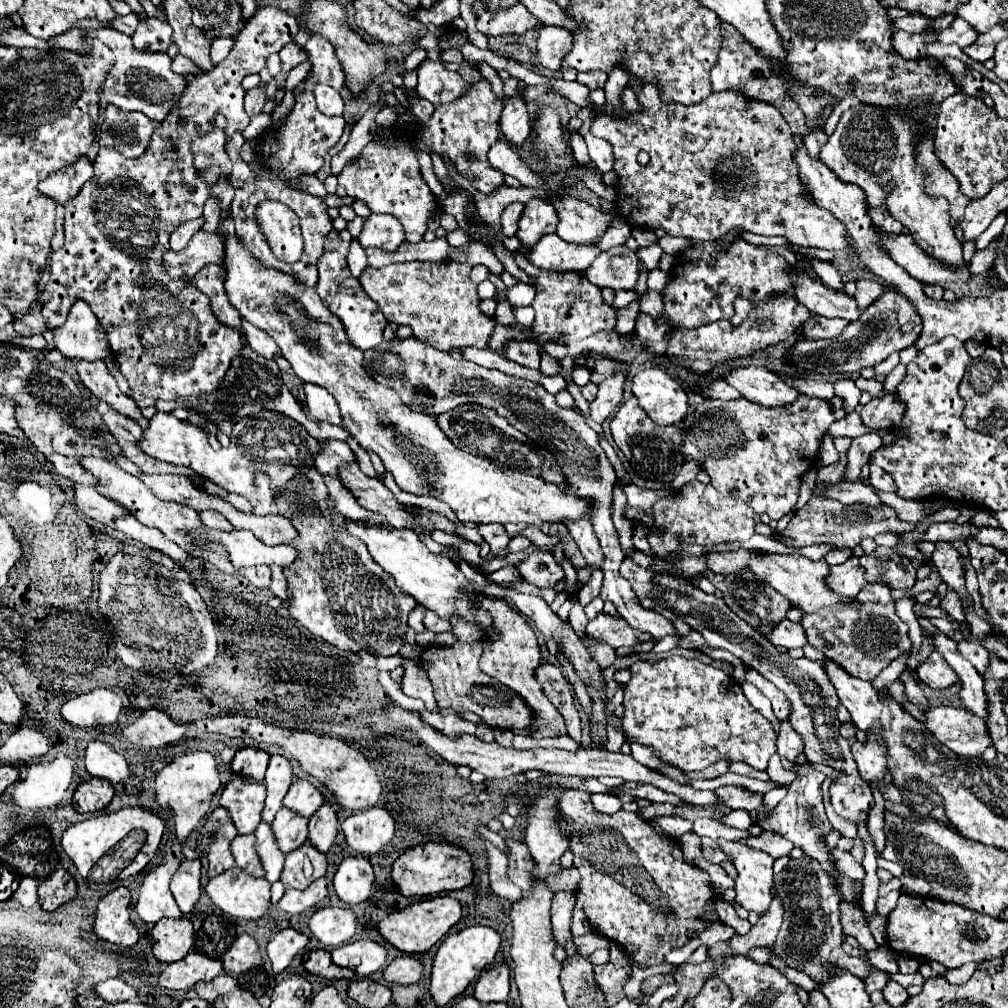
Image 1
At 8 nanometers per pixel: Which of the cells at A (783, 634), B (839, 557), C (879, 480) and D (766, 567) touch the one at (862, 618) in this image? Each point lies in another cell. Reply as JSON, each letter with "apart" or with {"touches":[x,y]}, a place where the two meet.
{"A":{"touches":[805,632]},"B":"apart","C":"apart","D":{"touches":[828,605]}}

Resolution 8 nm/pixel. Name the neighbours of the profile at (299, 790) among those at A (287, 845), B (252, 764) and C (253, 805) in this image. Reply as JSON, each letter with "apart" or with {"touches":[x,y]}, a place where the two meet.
{"A":{"touches":[295,812]},"B":"apart","C":"apart"}

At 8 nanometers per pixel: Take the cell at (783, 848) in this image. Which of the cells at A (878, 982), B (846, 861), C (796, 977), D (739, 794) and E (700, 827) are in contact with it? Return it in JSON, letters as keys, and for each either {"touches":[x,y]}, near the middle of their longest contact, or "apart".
{"A":"apart","B":"apart","C":"apart","D":"apart","E":{"touches":[743,838]}}

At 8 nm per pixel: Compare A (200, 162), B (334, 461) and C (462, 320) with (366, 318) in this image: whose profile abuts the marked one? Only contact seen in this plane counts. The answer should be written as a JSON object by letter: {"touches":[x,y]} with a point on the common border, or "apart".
{"A":{"touches":[338,319]},"B":"apart","C":{"touches":[373,300]}}

